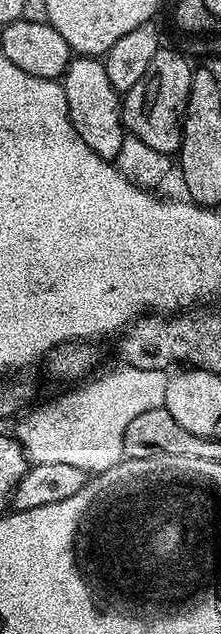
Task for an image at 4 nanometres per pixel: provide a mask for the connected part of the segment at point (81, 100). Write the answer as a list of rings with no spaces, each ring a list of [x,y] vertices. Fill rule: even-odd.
[[[75,56],[64,74],[66,106],[68,115],[76,127],[76,135],[96,151],[96,155],[107,159],[117,158],[120,143],[124,143],[127,132],[122,123],[120,95],[108,79],[105,60],[96,57]]]

